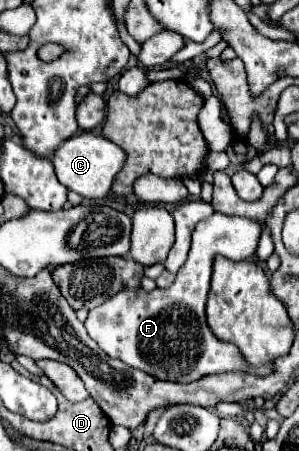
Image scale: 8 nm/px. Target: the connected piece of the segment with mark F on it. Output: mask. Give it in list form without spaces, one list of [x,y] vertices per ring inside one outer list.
[[[215,212],[211,218],[197,224],[189,258],[169,288],[155,288],[153,292],[137,288],[135,292],[125,290],[115,294],[99,308],[89,310],[89,316],[85,320],[89,336],[111,358],[119,358],[125,364],[161,380],[191,382],[207,374],[247,370],[247,364],[243,364],[239,350],[233,344],[225,344],[211,334],[207,328],[205,308],[215,254],[227,256],[229,260],[251,258],[257,250],[261,230],[263,224],[255,218]]]

